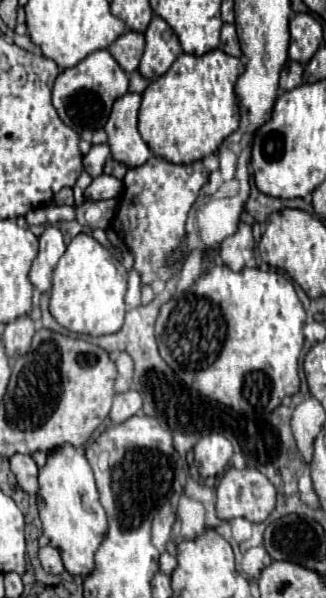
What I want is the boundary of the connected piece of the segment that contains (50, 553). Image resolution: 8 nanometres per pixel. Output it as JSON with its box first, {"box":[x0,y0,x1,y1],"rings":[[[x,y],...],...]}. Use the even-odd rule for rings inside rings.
{"box":[39,546,65,574],"rings":[[[45,546],[45,548],[39,548],[39,560],[41,560],[41,566],[45,572],[49,574],[61,574],[65,568],[63,568],[63,562],[61,562],[61,554],[57,548],[53,546]]]}

